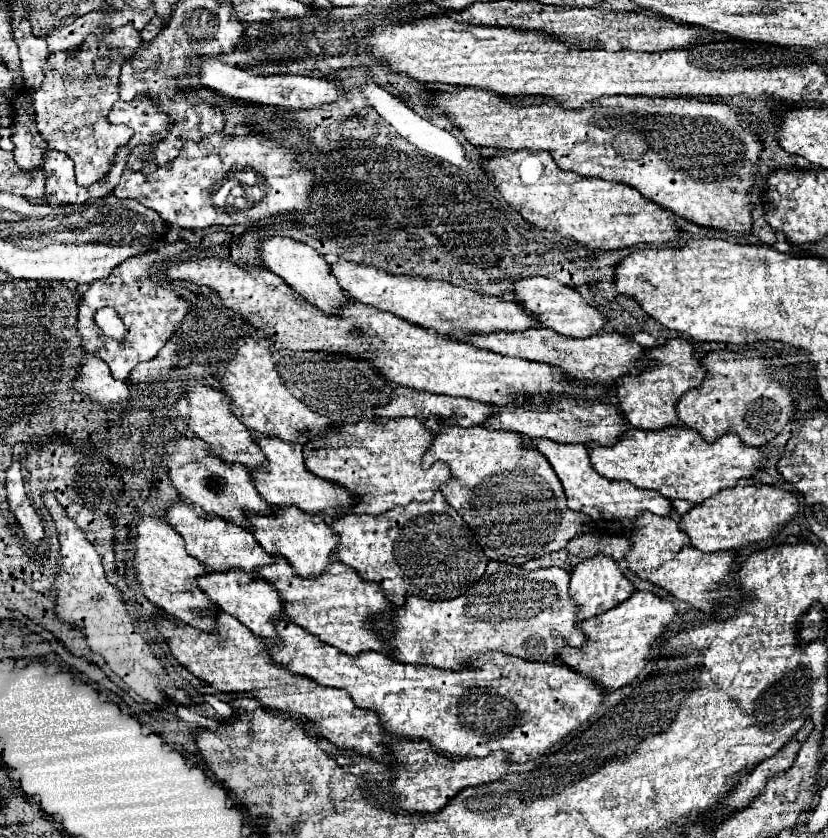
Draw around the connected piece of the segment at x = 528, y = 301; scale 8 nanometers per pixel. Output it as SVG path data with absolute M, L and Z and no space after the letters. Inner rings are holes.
M543 276L521 278L511 290L517 296L517 302L521 302L531 314L539 316L539 322L545 328L551 328L559 334L575 336L575 338L587 338L587 336L601 334L605 330L607 318L595 306L587 304L577 290L573 290L571 286L559 284L557 280L543 278Z

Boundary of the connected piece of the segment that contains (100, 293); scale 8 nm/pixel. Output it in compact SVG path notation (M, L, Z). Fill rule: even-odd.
M177 242L175 244L163 245L158 251L152 251L146 256L134 256L125 262L121 262L119 266L113 268L113 272L109 274L109 278L93 282L89 286L89 290L85 292L83 302L79 304L77 332L81 337L83 346L87 348L87 352L99 357L103 362L107 362L107 366L111 368L111 374L119 380L127 380L129 370L133 370L133 366L137 366L139 362L147 362L151 360L161 346L165 344L167 338L171 338L171 334L175 332L177 326L181 326L183 318L189 314L189 304L185 302L185 298L181 298L177 292L165 288L165 286L157 286L149 276L150 267L152 267L157 256L173 256L182 251L187 250L188 244L185 242ZM103 306L113 306L117 310L117 314L121 316L121 320L125 322L125 336L121 340L111 340L107 338L99 326L95 326L93 314L97 308Z

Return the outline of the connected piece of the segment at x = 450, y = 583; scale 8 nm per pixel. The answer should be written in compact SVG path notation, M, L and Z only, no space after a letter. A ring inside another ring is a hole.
M437 492L429 502L409 502L387 514L345 514L331 524L339 534L335 556L355 568L363 580L377 582L387 600L405 606L407 596L425 600L451 600L465 594L485 572L487 556L471 528Z

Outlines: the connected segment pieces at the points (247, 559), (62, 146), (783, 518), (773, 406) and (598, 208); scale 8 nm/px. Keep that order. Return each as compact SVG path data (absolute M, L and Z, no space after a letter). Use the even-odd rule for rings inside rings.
M179 502L179 504L169 508L167 522L183 536L183 540L187 544L187 552L211 570L229 572L231 568L237 568L237 570L243 570L249 576L257 576L257 570L263 564L273 562L273 556L267 554L259 546L259 542L255 540L251 530L241 528L241 526L237 526L237 524L225 520L225 518L219 518L215 514L195 512L195 508L185 504L185 502Z
M122 26L108 34L103 35L102 38L101 36L87 36L87 38L83 40L83 44L75 48L75 52L67 52L67 50L63 50L63 52L51 52L51 54L49 54L49 64L51 64L51 70L45 73L43 84L41 84L41 86L35 91L35 94L33 94L35 114L37 114L39 128L41 128L41 132L43 132L43 138L45 138L45 140L47 140L47 144L49 144L49 150L59 150L59 152L65 152L67 156L71 156L71 158L75 160L75 174L77 174L77 184L79 184L79 186L89 186L91 182L97 182L99 178L103 178L103 176L107 174L107 170L109 170L111 162L113 162L115 150L117 150L119 146L127 144L127 142L129 142L129 138L131 138L131 134L133 134L133 130L131 130L129 126L115 126L115 124L111 124L111 122L107 120L107 116L109 116L109 112L111 112L113 104L115 104L115 102L117 102L117 98L119 98L119 94L117 94L117 84L113 84L113 82L117 82L119 72L121 72L121 66L125 64L125 59L129 58L131 54L136 53L141 48L141 44L142 40L139 31L135 30L132 26ZM105 44L107 46L110 45L114 50L107 50L107 48L105 48ZM97 56L109 56L109 58L111 58L111 62L113 62L113 64L111 64L111 68L107 70L107 78L109 78L109 80L113 80L113 82L109 82L107 78L95 78L95 76L91 76L91 74L93 74L93 60L95 60Z
M751 484L725 488L713 498L693 506L687 516L679 518L681 530L691 538L691 546L701 552L721 552L721 550L739 550L747 544L761 540L771 540L777 532L799 512L799 500L793 492L769 486L769 484Z
M757 348L747 352L719 350L703 358L707 376L699 388L691 388L677 404L679 420L695 428L707 442L717 440L725 432L735 432L749 446L765 446L773 440L785 424L795 416L793 392L777 374L783 370L783 376L791 374L787 366L781 366L783 358L771 348ZM767 352L767 356L753 354Z
M545 150L507 152L505 156L491 158L485 164L485 170L503 198L527 222L537 228L557 230L591 248L615 250L639 244L661 246L661 242L677 242L683 234L673 222L673 212L643 198L629 184L603 178L579 178L573 172L561 170Z

